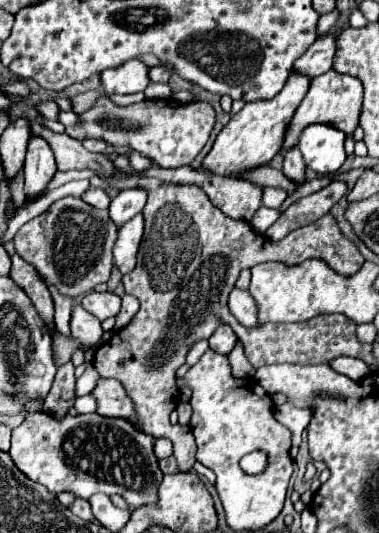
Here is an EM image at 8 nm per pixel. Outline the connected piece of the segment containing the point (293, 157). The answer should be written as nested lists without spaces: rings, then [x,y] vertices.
[[[290,149],[284,153],[284,175],[292,179],[294,183],[306,183],[306,163],[302,159],[302,153],[298,149]]]

